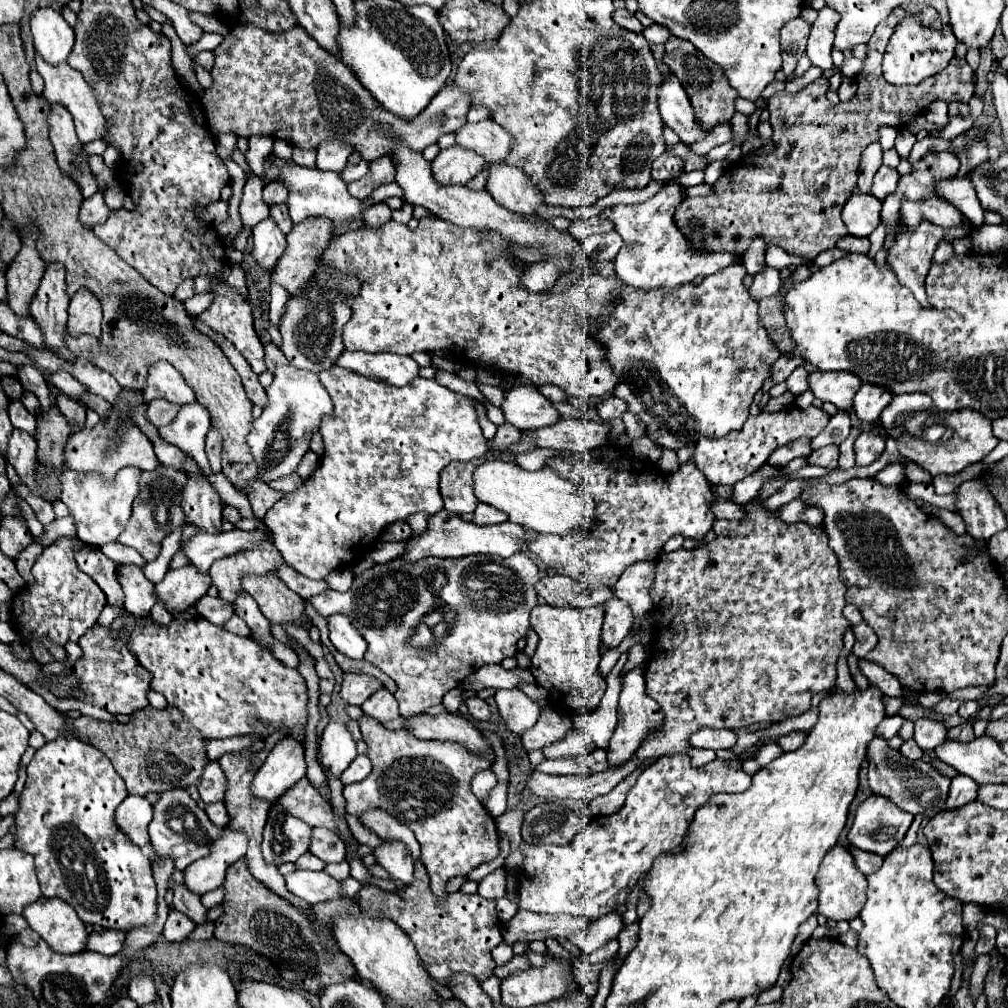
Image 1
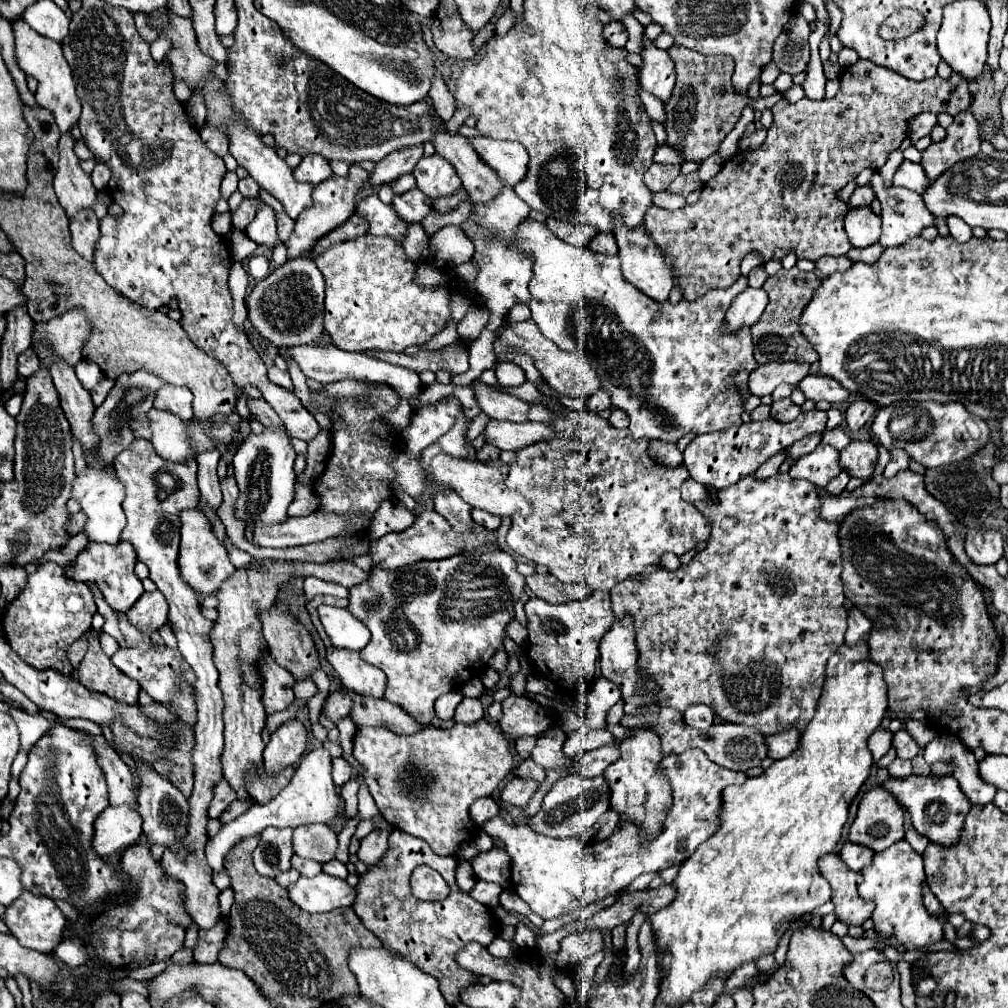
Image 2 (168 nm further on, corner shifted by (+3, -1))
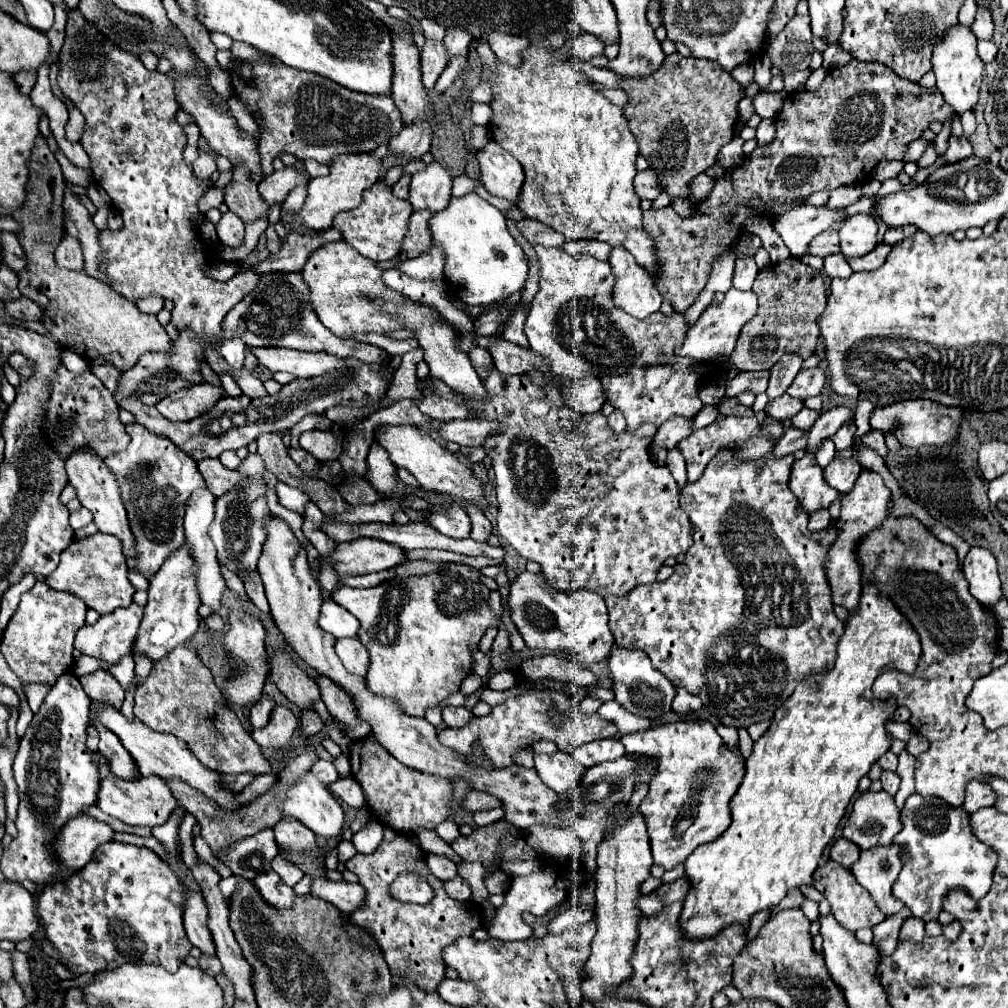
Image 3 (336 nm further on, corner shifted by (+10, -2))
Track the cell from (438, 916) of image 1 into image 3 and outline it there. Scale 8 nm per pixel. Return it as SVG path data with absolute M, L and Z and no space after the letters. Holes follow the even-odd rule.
M398 834L390 842L384 840L372 854L356 854L346 862L346 868L360 878L360 884L366 890L364 904L350 914L352 924L360 926L362 930L366 930L368 926L368 934L380 946L392 976L404 976L420 990L434 994L440 980L446 978L446 964L442 960L444 946L458 940L460 936L472 936L474 930L482 928L480 908L474 910L476 906L472 904L452 900L448 892L444 892L444 882L428 870L424 850L412 840L408 840L404 834ZM400 872L418 872L424 878L428 878L436 894L434 900L426 906L404 904L394 900L388 894L388 888Z

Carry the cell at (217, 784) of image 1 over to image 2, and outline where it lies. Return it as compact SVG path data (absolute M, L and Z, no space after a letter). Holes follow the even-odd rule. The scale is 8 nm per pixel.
M221 779L219 785L217 785L215 791L213 791L213 801L211 801L211 805L209 805L209 817L211 817L211 819L219 819L219 815L221 815L221 813L229 807L229 803L235 801L235 799L237 799L235 789L233 789L225 779Z

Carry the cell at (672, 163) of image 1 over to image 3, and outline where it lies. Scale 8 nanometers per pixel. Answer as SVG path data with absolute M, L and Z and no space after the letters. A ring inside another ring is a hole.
M650 168L648 170L642 170L636 174L634 178L634 188L636 188L636 194L640 198L648 198L648 200L654 200L658 194L660 194L660 180L656 180L656 172L652 172Z

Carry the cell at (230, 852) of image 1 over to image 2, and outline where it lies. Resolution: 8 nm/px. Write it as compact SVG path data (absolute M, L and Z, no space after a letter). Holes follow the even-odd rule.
M319 747L319 749L313 749L311 753L307 753L301 759L301 765L297 767L291 783L277 797L273 797L265 805L255 803L245 815L223 825L223 829L219 831L219 835L215 839L209 839L207 849L205 849L209 867L213 871L219 871L223 867L225 853L239 839L257 835L269 825L271 827L293 827L295 829L299 825L309 825L309 823L331 823L337 817L339 817L339 795L337 795L337 789L335 789L335 783L333 783L333 777L331 777L331 757L323 747Z

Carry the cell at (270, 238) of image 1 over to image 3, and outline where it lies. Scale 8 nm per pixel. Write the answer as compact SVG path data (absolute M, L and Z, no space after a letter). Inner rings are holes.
M234 166L234 178L226 186L226 200L228 208L238 214L244 224L258 222L268 216L268 204L264 204L256 182L248 176L244 166Z

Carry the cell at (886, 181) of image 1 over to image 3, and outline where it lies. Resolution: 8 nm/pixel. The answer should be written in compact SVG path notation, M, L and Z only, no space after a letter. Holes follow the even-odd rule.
M800 206L790 212L784 212L772 220L774 230L782 236L786 246L790 248L792 256L806 254L808 242L828 230L838 226L844 220L846 208L816 208L816 206Z

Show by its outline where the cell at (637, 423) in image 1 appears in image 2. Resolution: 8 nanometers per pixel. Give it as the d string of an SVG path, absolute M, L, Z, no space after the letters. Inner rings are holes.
M613 409L611 417L609 417L609 423L611 423L613 427L617 427L617 429L627 429L627 427L629 427L627 413L625 413L625 411L617 411L617 409Z

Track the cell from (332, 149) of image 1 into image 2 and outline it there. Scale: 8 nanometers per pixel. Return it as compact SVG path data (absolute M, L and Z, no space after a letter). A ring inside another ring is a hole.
M307 155L303 157L303 161L299 163L299 167L293 169L293 177L299 183L311 183L317 185L325 179L329 179L333 175L329 161L323 159L321 155Z

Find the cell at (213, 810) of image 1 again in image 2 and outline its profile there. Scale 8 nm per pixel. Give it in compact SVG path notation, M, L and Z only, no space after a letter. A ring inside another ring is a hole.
M235 799L235 801L233 801L229 807L227 807L227 811L225 811L225 813L219 817L219 821L221 821L221 823L229 823L231 819L237 819L237 817L239 817L239 815L243 815L243 813L245 813L245 811L247 811L247 809L253 805L253 803L255 803L253 799L251 799L251 801Z

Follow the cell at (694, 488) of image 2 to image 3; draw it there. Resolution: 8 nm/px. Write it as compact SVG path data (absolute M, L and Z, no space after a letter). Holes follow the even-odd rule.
M676 448L668 452L668 458L666 458L666 466L670 468L670 472L672 472L672 476L674 476L676 484L682 488L682 486L688 482L688 480L686 480L686 462L684 462L682 454L680 454Z

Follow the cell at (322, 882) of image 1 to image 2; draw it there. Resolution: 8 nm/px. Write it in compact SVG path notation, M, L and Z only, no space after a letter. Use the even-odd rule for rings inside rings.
M319 873L315 877L301 877L295 887L291 887L289 899L307 913L323 913L353 905L355 889L343 879Z

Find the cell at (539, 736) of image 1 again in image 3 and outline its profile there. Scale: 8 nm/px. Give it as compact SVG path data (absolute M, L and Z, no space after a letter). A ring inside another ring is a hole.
M564 752L534 754L534 768L540 780L558 794L576 786L584 774L584 766L572 754Z

